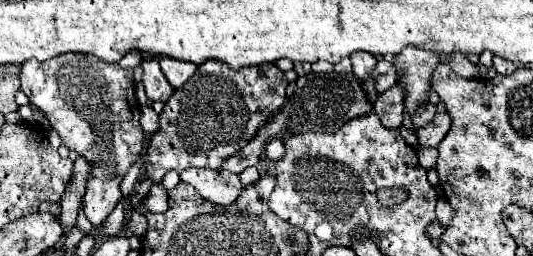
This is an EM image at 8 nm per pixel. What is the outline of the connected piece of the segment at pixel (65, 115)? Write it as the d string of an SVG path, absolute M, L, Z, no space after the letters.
M61 54L47 62L27 60L21 68L21 90L27 94L33 106L43 110L43 114L51 122L51 128L61 136L63 144L89 162L91 172L87 178L87 192L83 198L85 214L91 220L91 224L101 224L121 200L121 180L135 164L137 156L143 152L145 134L141 132L139 124L141 110L135 98L133 70L125 70L119 64L109 64L89 54Z

